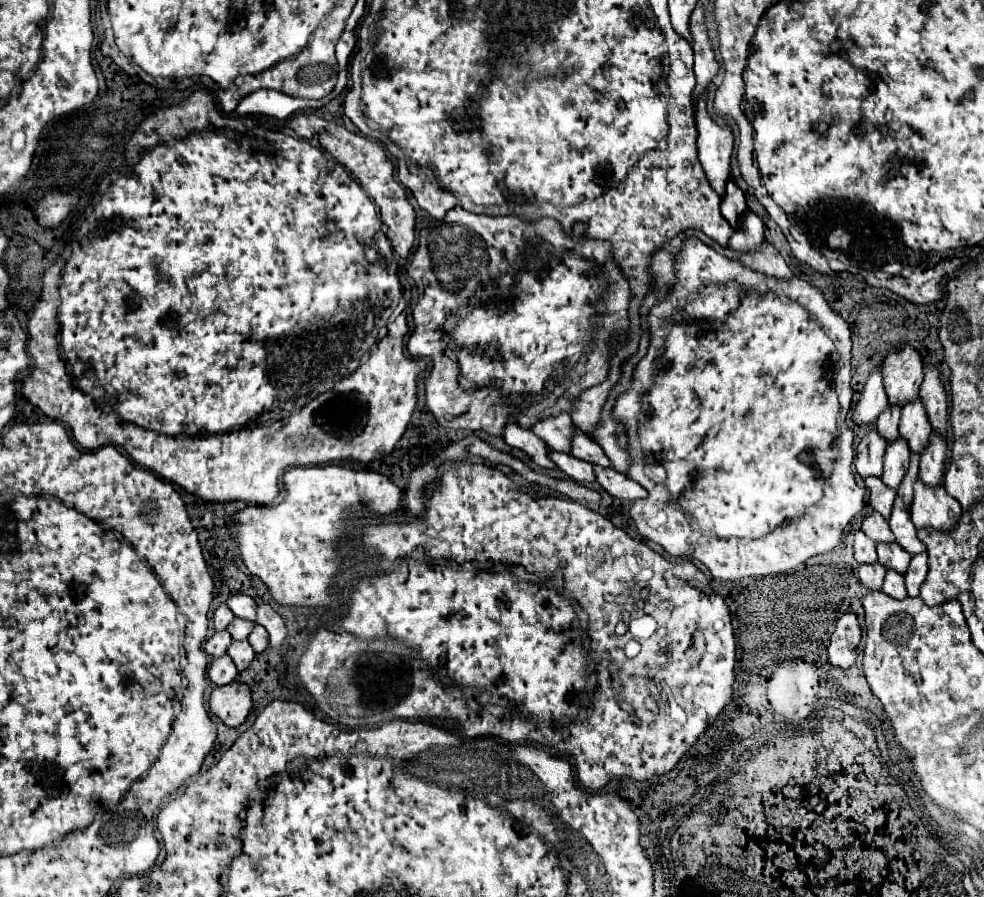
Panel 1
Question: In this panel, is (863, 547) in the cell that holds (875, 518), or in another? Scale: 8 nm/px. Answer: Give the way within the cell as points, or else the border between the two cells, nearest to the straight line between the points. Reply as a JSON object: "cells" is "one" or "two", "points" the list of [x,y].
{"cells":"two","points":[[859,528],[866,534],[866,537],[869,537],[870,539],[872,539],[872,541],[875,541],[875,544],[877,544]]}

